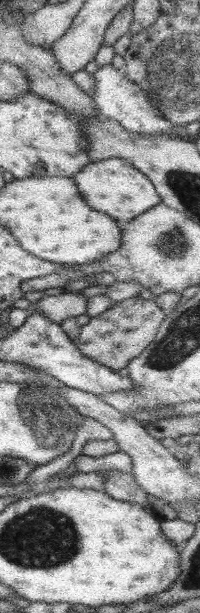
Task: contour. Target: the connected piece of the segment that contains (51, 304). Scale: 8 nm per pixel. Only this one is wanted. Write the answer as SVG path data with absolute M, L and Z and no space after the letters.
M62 292L58 295L44 296L31 305L30 311L38 311L53 323L60 324L66 319L86 314L87 298L76 292Z

